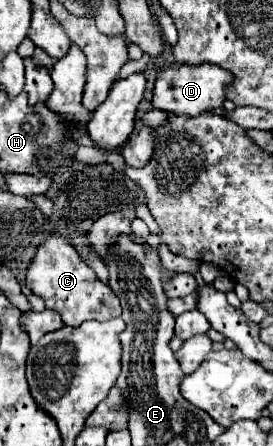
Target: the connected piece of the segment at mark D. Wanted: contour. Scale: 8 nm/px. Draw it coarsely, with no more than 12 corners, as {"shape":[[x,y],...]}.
{"shape":[[172,64],[154,108],[200,116],[222,108],[234,76],[214,64]]}

